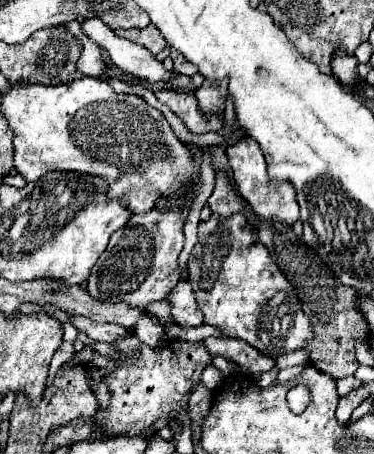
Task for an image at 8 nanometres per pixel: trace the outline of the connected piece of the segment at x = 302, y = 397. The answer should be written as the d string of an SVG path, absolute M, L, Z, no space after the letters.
M294 385L288 391L288 405L294 413L302 413L306 409L308 401L310 401L310 393L308 393L306 385Z

